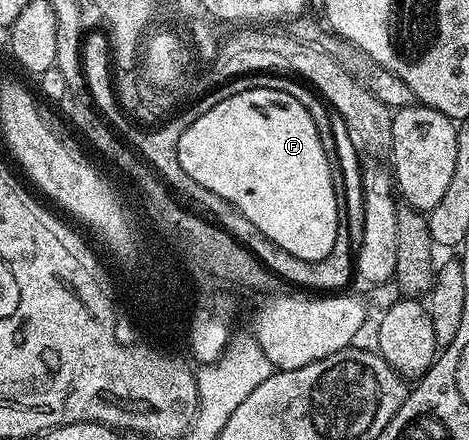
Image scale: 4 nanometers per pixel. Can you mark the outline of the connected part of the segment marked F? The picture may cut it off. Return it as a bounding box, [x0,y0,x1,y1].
[176,87,342,261]

